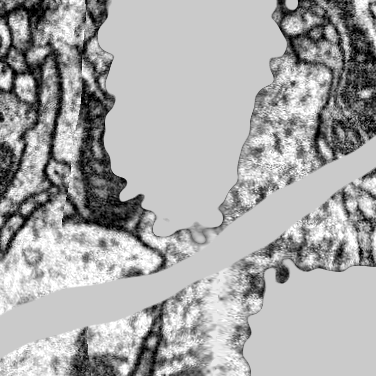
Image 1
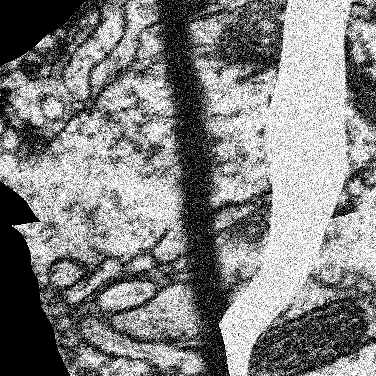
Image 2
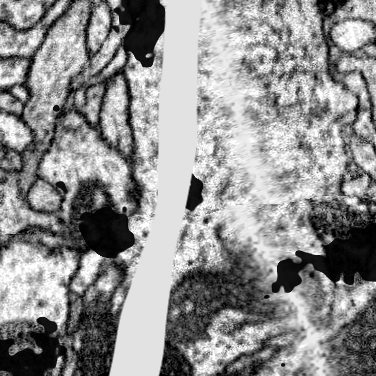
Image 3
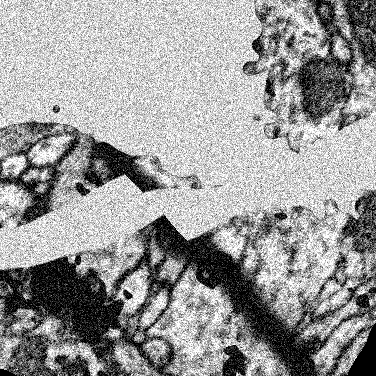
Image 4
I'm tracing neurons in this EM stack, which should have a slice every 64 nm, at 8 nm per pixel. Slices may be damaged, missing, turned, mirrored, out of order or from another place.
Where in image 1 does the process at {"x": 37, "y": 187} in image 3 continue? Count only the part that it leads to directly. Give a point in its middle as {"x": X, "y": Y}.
{"x": 60, "y": 175}

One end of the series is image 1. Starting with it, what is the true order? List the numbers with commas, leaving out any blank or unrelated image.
1, 4, 2, 3

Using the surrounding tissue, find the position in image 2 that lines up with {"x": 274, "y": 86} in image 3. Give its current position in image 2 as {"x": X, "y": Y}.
{"x": 137, "y": 150}

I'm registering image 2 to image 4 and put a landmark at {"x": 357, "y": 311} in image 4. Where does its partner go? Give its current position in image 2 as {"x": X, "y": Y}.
{"x": 128, "y": 23}

